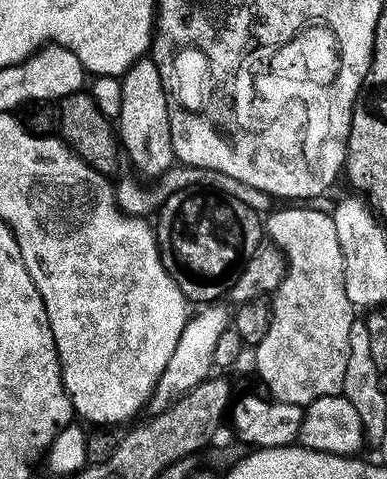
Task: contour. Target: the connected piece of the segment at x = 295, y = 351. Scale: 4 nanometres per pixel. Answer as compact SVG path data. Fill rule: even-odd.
M288 204L285 210L273 209L266 218L266 234L271 245L284 254L287 270L271 295L272 319L266 336L254 347L256 370L268 385L267 393L277 402L307 408L322 396L341 393L346 380L346 360L350 360L350 328L354 307L347 299L343 283L343 256L331 213L311 210L308 204Z

